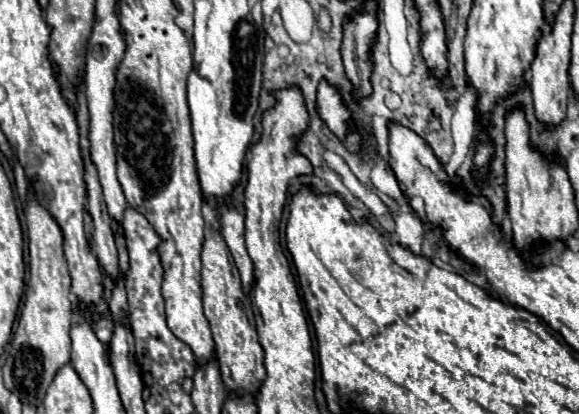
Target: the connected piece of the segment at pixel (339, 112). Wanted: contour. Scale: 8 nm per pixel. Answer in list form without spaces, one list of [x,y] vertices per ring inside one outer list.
[[[320,82],[318,88],[318,114],[328,124],[328,128],[348,146],[348,150],[356,152],[360,146],[360,134],[348,130],[350,112],[344,108],[338,88]]]

